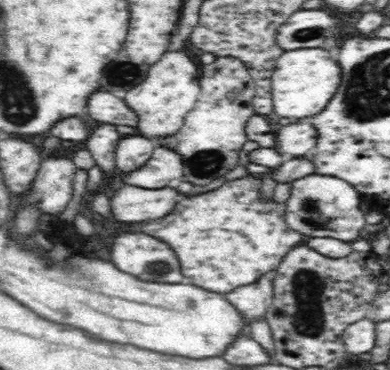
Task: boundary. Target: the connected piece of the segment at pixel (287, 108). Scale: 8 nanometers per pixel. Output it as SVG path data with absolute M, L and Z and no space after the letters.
M322 47L286 50L278 57L272 77L275 112L292 121L305 120L320 113L338 92L342 81L339 63Z

